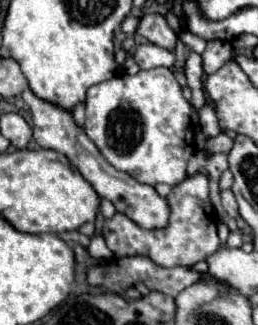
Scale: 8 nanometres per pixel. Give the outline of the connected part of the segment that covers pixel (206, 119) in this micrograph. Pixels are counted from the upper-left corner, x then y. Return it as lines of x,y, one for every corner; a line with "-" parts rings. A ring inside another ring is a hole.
205,104
199,110
199,124
201,124
201,130
205,132
205,136
217,136
217,132
221,132
219,122
217,122
217,114
211,104

